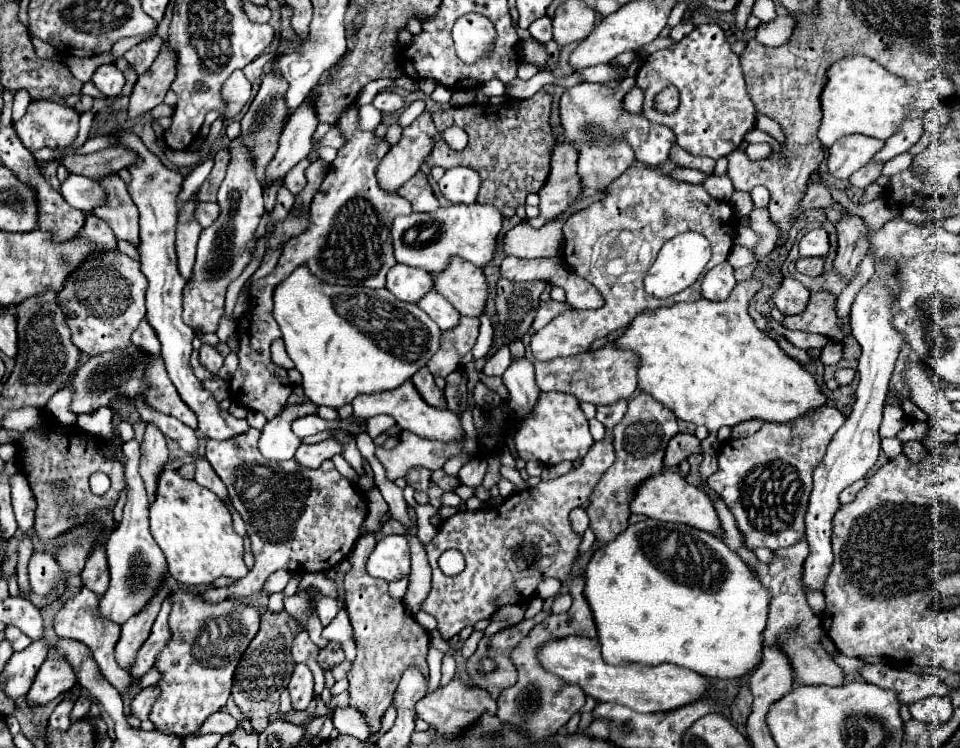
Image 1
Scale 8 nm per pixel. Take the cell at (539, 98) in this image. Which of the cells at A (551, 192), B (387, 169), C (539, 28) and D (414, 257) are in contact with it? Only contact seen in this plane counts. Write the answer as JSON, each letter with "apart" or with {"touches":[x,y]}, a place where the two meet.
{"A":{"touches":[550,169]},"B":{"touches":[431,148]},"C":"apart","D":{"touches":[493,205]}}

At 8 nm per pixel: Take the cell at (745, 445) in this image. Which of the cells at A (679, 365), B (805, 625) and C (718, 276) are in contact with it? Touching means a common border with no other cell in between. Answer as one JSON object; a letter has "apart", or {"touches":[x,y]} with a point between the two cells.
{"A":{"touches":[796,419]},"B":{"touches":[790,545]},"C":"apart"}

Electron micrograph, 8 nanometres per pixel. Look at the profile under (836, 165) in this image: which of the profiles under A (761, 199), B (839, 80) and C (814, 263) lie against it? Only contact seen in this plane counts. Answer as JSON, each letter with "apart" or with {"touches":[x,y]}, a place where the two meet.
{"A":"apart","B":{"touches":[857,133]},"C":"apart"}

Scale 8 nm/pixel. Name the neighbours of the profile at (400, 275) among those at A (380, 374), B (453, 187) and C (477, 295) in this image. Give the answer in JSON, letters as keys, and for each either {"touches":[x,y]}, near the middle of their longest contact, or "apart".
{"A":{"touches":[399,298]},"B":"apart","C":{"touches":[433,282]}}

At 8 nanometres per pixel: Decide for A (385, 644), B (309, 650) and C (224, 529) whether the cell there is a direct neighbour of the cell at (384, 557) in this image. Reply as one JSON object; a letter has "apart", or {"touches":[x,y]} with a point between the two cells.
{"A":{"touches":[366,567]},"B":"apart","C":"apart"}

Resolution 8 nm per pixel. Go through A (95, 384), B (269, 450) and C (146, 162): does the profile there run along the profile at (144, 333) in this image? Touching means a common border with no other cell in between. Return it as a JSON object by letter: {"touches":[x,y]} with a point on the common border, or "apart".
{"A":{"touches":[144,350]},"B":"apart","C":{"touches":[155,332]}}

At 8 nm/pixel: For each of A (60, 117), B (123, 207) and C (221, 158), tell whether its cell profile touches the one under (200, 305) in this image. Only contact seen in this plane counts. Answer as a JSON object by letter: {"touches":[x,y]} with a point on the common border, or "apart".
{"A":"apart","B":"apart","C":{"touches":[224,175]}}

